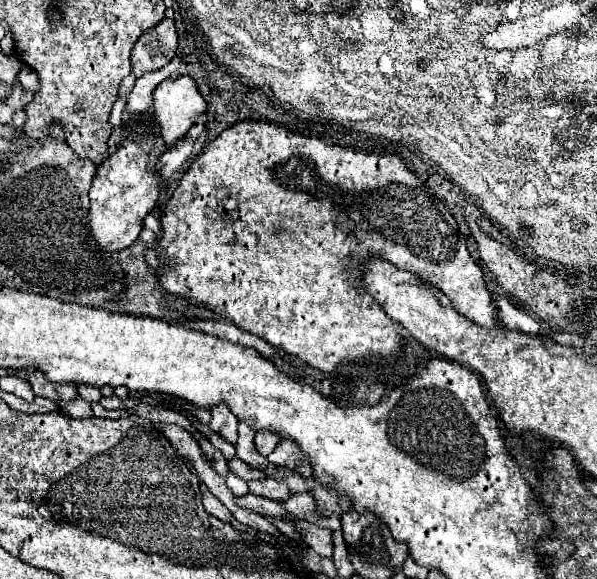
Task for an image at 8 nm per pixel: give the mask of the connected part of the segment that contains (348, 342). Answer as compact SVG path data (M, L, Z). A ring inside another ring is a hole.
M240 121L240 123L224 129L214 141L210 141L208 147L204 149L204 153L190 165L186 175L180 179L174 195L170 197L160 223L164 227L164 235L162 235L156 249L146 251L146 261L150 267L160 269L160 283L162 283L162 287L166 287L166 291L178 293L182 297L192 297L198 303L208 305L214 313L220 313L222 317L234 321L244 331L268 341L270 345L282 349L288 355L302 359L310 367L320 369L324 373L332 373L344 361L358 361L358 359L366 359L370 363L378 361L378 359L398 363L398 359L404 351L404 337L400 335L396 321L392 321L384 313L380 303L366 291L366 287L362 283L364 269L360 269L360 267L364 263L356 263L356 253L384 259L384 261L396 265L398 269L404 269L404 271L408 269L410 273L418 275L422 283L428 283L428 285L440 289L452 301L452 307L460 315L470 319L472 323L476 323L480 327L488 327L488 329L502 327L502 321L500 321L496 305L494 305L494 297L486 289L484 275L482 275L480 267L474 263L474 259L470 257L468 247L466 247L466 239L456 229L454 217L448 213L448 209L444 205L440 205L440 201L434 195L428 195L424 183L396 155L374 155L374 153L350 149L350 147L328 145L322 139L298 135L298 133L292 133L284 127L266 123L266 121ZM342 213L348 215L356 223L356 229L352 233L344 233L340 227L336 227L336 219Z

